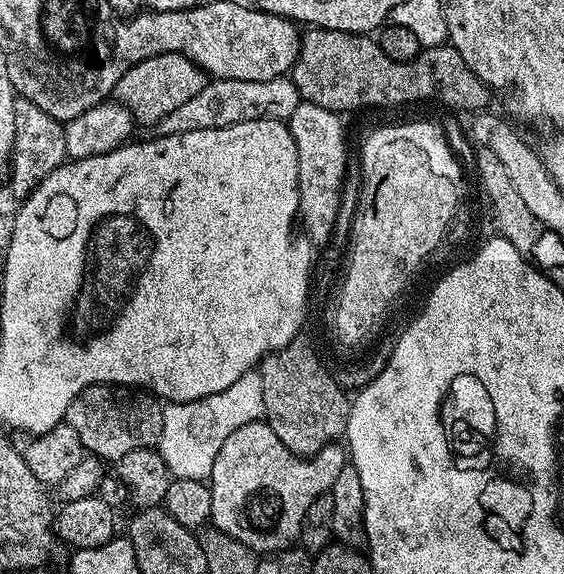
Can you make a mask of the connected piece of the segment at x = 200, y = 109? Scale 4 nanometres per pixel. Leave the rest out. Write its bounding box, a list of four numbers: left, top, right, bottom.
[153,76,299,137]

